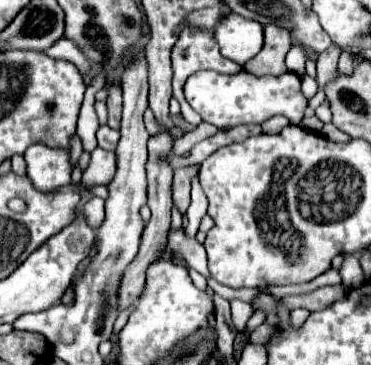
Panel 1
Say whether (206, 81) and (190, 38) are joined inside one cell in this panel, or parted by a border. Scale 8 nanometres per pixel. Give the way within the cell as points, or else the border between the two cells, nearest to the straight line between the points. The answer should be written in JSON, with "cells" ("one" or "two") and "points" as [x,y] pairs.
{"cells":"two","points":[[203,121],[202,117],[186,100],[184,86],[188,78],[204,70],[213,70],[220,74],[232,75],[237,74],[243,69]]}

